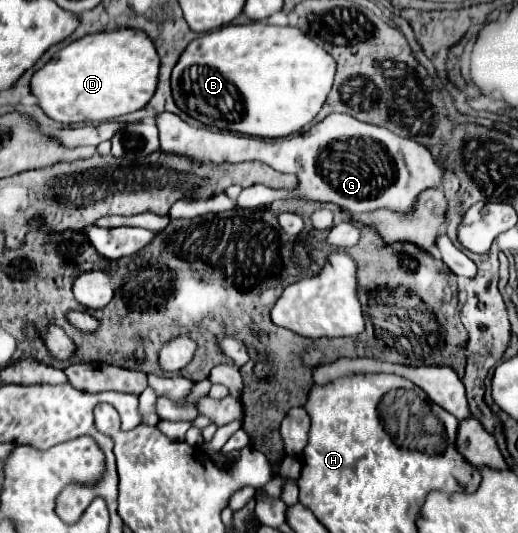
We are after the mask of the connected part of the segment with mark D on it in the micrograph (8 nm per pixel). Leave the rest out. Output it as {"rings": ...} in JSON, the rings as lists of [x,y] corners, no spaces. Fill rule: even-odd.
{"rings":[[[117,29],[103,31],[95,35],[85,35],[67,47],[63,47],[45,67],[41,67],[33,79],[31,89],[39,99],[39,107],[59,123],[89,123],[89,121],[109,121],[121,115],[143,109],[155,95],[159,81],[159,55],[153,41],[141,29]]]}

